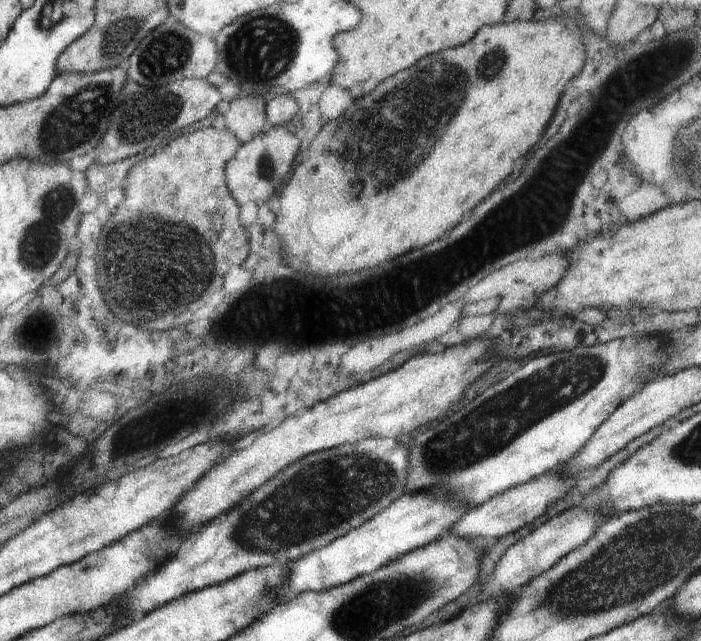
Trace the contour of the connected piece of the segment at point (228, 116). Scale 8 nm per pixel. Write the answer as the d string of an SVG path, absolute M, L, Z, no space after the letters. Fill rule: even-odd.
M243 95L230 103L230 108L224 114L226 128L238 137L241 144L266 131L266 105L266 99L258 95Z

